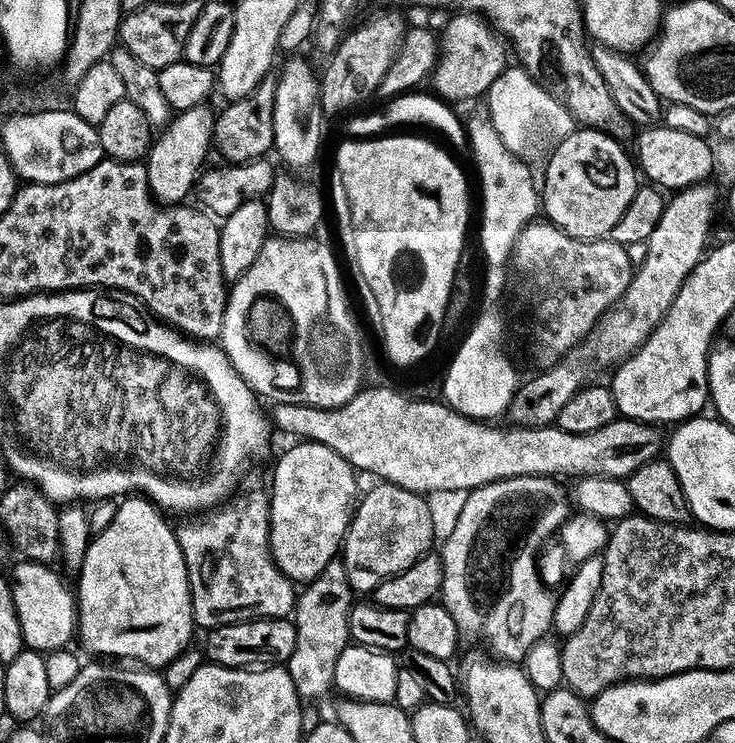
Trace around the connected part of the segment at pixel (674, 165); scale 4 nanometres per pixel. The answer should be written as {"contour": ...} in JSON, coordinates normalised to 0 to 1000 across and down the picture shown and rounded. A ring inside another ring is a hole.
{"contour":[[[888,170],[869,179],[865,218],[888,249],[909,258],[931,257],[965,244],[974,221],[971,205],[959,186],[905,170]]]}

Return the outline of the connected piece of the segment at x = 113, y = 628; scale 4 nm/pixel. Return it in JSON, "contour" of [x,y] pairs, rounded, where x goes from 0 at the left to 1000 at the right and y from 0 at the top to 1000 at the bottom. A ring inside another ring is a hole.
{"contour":[[[174,670],[163,681],[165,684],[158,689],[158,696],[148,703],[147,712],[137,721],[135,717],[127,725],[122,740],[117,746],[114,766],[106,771],[106,781],[109,781],[109,791],[106,786],[106,822],[109,825],[106,861],[107,865],[114,865],[131,882],[127,884],[152,886],[147,883],[159,883],[163,887],[159,890],[163,891],[184,891],[201,902],[223,902],[238,887],[244,886],[248,879],[263,871],[261,855],[269,851],[265,826],[261,824],[260,785],[256,782],[253,751],[250,750],[248,735],[244,732],[241,712],[229,707],[230,696],[219,685],[214,684],[205,673],[200,670]]]}

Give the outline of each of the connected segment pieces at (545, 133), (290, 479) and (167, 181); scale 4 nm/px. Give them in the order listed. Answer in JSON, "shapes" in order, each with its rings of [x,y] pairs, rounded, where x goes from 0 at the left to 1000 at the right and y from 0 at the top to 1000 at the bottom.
{"shapes":[[[[699,89],[682,101],[661,131],[661,145],[676,180],[688,199],[713,215],[729,206],[743,190],[758,194],[784,174],[778,155],[712,92]]],[[[404,596],[378,622],[367,658],[367,729],[370,748],[390,778],[411,789],[431,781],[444,762],[456,758],[469,724],[473,721],[479,696],[487,676],[487,637],[459,607],[435,596]]],[[[273,143],[264,148],[253,148],[244,152],[233,163],[233,167],[219,179],[218,184],[208,192],[199,215],[201,229],[201,248],[205,252],[208,264],[216,273],[226,277],[245,277],[252,273],[250,269],[256,262],[263,262],[264,254],[268,252],[268,244],[279,230],[283,219],[283,209],[290,209],[291,190],[294,186],[294,157],[293,149],[287,151],[287,144]]]]}

